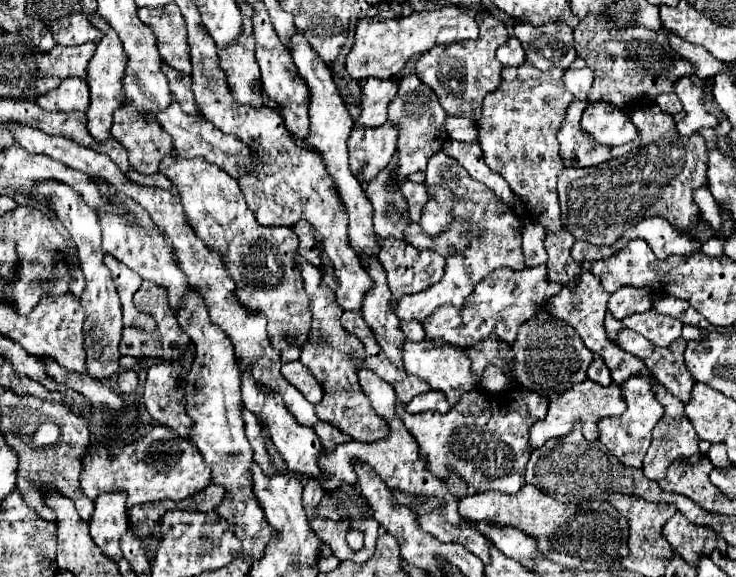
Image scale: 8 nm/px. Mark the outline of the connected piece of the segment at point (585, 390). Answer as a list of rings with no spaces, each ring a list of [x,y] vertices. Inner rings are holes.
[[[584,380],[582,384],[574,386],[574,390],[566,390],[566,394],[560,394],[556,400],[550,402],[546,418],[538,420],[530,428],[530,446],[532,448],[540,448],[550,438],[562,438],[562,436],[570,434],[574,430],[576,422],[582,422],[582,434],[584,434],[586,440],[596,440],[598,438],[596,422],[602,416],[622,414],[624,410],[626,410],[626,404],[624,404],[624,400],[620,396],[620,386],[618,384],[600,386],[600,384],[594,384],[592,380]]]

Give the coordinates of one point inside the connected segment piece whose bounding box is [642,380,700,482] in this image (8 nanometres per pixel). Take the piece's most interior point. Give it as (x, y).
(673, 438)

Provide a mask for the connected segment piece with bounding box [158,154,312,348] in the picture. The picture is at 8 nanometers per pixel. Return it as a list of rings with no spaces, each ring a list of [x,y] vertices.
[[[168,154],[162,158],[158,172],[164,174],[172,184],[178,188],[178,196],[182,200],[184,212],[188,216],[190,226],[196,230],[198,238],[206,242],[214,252],[222,254],[224,270],[234,280],[236,290],[234,296],[238,302],[254,314],[264,314],[268,318],[268,340],[270,346],[276,348],[300,348],[312,326],[310,310],[308,310],[308,296],[304,292],[302,272],[298,270],[298,236],[292,228],[286,226],[260,226],[252,214],[252,210],[246,206],[246,200],[242,198],[242,190],[238,188],[238,182],[230,178],[224,170],[218,170],[218,166],[210,166],[204,158],[186,160],[176,154]]]

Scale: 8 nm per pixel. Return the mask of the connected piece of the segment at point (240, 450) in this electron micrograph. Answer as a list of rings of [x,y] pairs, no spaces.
[[[192,290],[184,298],[184,308],[178,312],[178,322],[196,346],[196,358],[186,378],[186,410],[194,420],[190,438],[198,446],[206,466],[210,466],[212,470],[212,484],[220,484],[226,490],[226,500],[222,500],[216,512],[232,526],[234,536],[240,538],[242,548],[238,554],[234,554],[234,558],[258,560],[262,558],[270,538],[274,536],[274,528],[270,528],[270,524],[266,522],[266,516],[262,514],[262,506],[258,506],[258,498],[254,498],[250,482],[252,448],[244,434],[240,370],[236,366],[234,348],[226,334],[218,326],[210,324],[208,310],[202,298]]]

